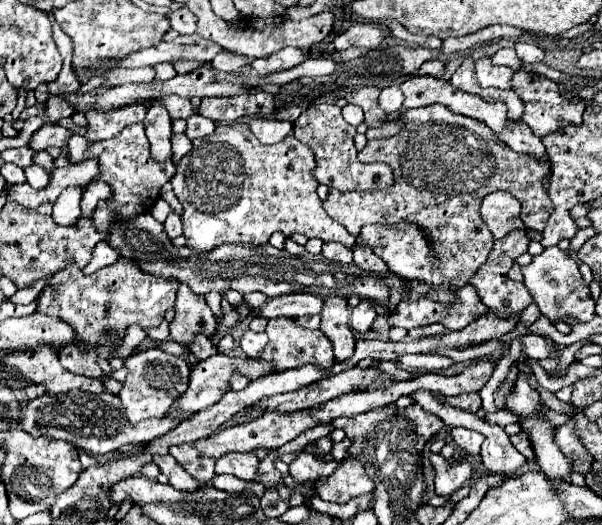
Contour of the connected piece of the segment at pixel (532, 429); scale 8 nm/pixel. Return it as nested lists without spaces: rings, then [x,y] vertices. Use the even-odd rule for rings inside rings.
[[[519,372],[517,374],[515,386],[505,398],[505,410],[509,410],[511,414],[519,416],[519,424],[521,424],[523,432],[529,436],[529,440],[533,444],[533,450],[535,450],[535,460],[537,460],[541,472],[547,476],[547,480],[561,482],[561,480],[565,480],[567,476],[573,474],[573,460],[569,460],[569,456],[565,456],[561,452],[561,448],[557,446],[557,442],[555,442],[555,430],[557,428],[541,414],[545,406],[543,406],[541,398],[539,398],[539,392],[535,388],[531,388],[531,384],[527,382],[529,378],[531,378],[531,374],[527,374],[527,372]]]

